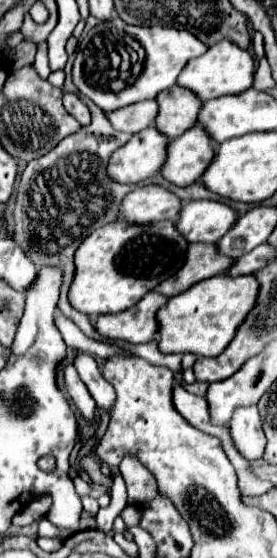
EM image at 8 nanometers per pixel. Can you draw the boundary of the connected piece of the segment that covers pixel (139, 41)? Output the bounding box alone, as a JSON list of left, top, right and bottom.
[73,17,207,111]

